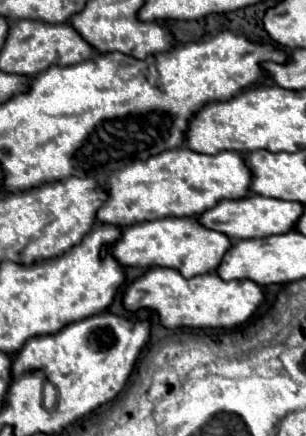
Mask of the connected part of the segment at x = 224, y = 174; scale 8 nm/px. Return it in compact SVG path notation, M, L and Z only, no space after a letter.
M179 146L173 150L165 150L157 156L151 156L149 160L137 160L131 166L125 166L117 172L111 172L107 182L101 184L101 188L109 194L107 202L97 210L97 222L101 224L113 224L113 226L131 226L145 220L157 220L157 218L189 218L199 216L201 212L213 208L221 200L229 198L243 198L249 194L249 180L251 172L243 162L243 156L239 152L217 152L213 156L209 154L197 154L189 150L187 146Z

